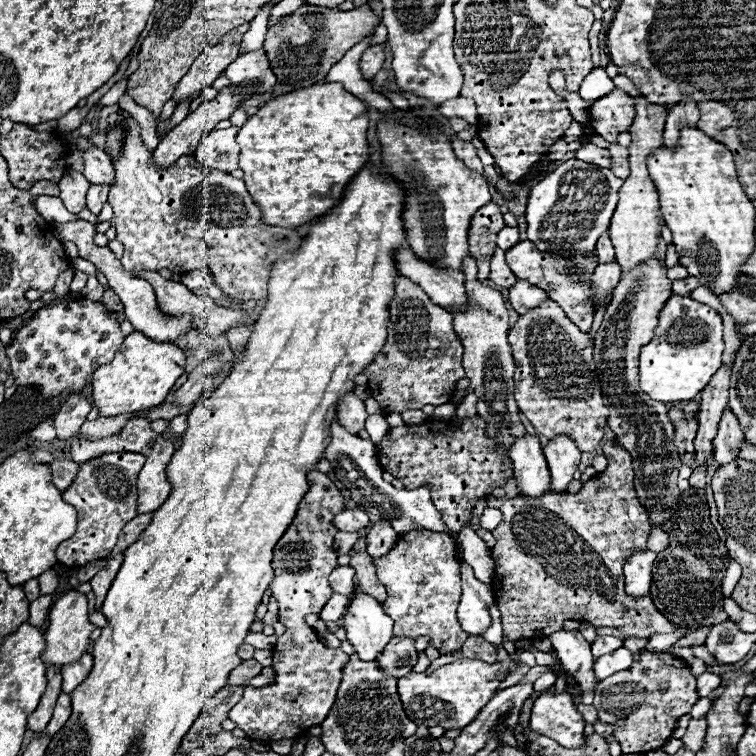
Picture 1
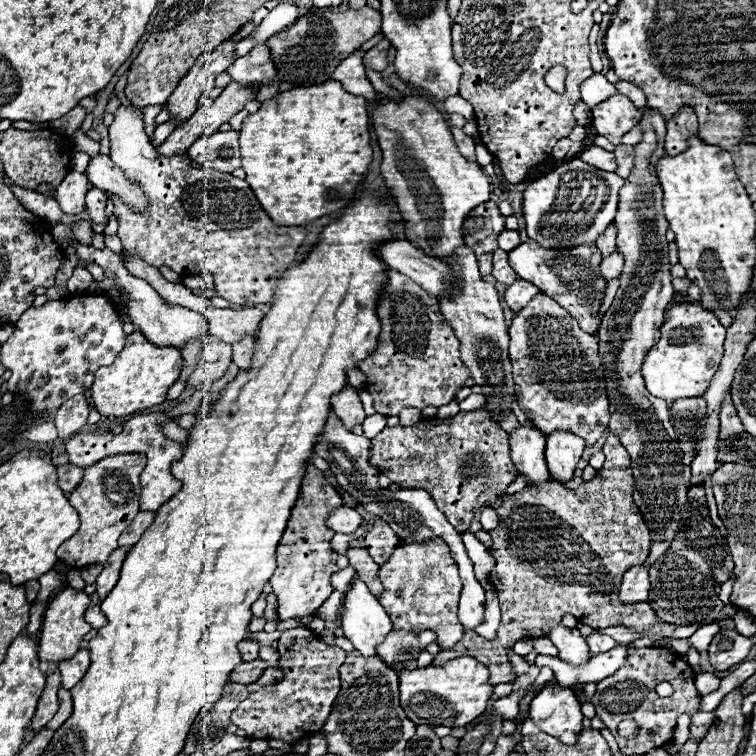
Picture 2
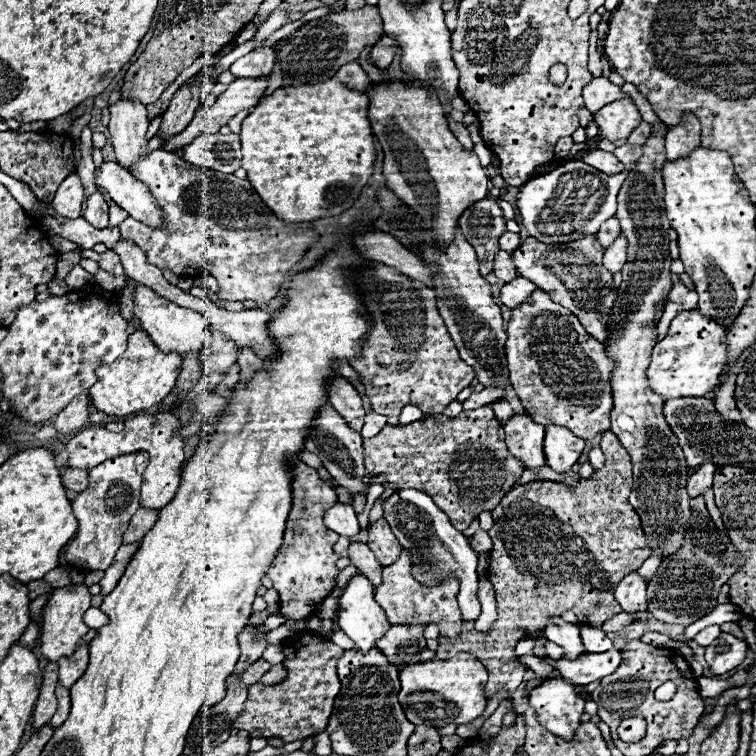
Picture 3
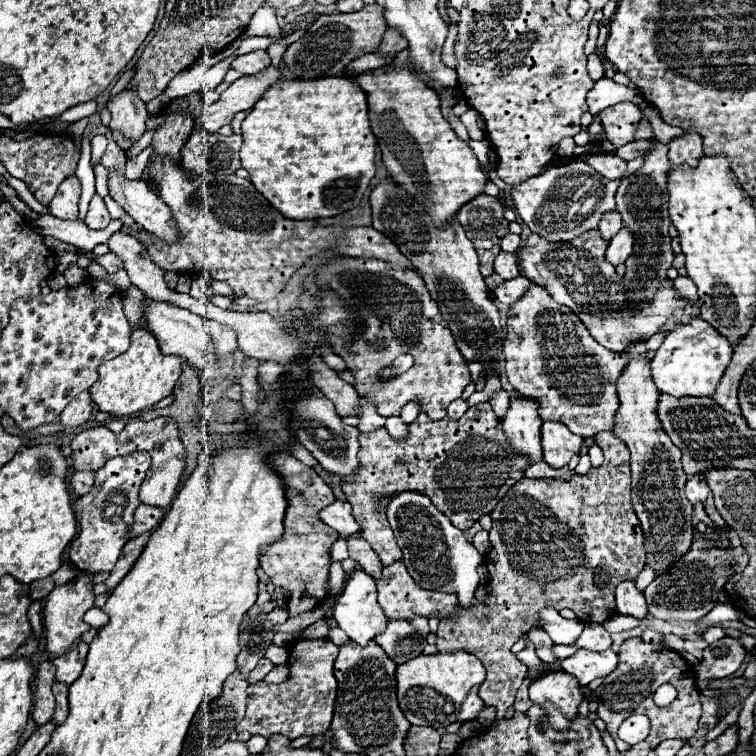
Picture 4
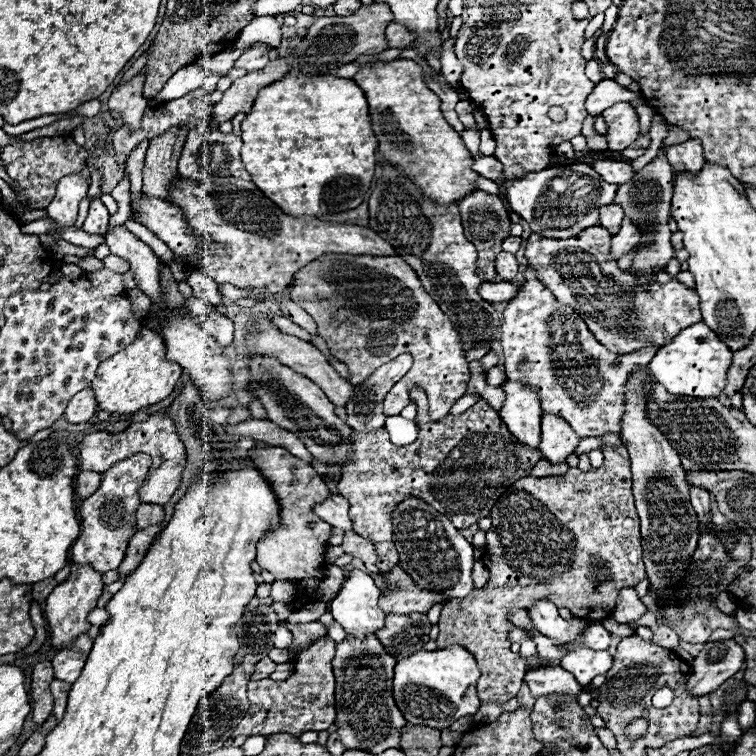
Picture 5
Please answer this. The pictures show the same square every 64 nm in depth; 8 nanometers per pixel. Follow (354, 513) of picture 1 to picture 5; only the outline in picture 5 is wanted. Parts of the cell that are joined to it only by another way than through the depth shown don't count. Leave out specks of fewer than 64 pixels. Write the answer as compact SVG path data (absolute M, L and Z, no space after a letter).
M330 494L324 502L314 506L314 514L318 514L330 526L352 530L352 522L348 518L348 500L340 494Z

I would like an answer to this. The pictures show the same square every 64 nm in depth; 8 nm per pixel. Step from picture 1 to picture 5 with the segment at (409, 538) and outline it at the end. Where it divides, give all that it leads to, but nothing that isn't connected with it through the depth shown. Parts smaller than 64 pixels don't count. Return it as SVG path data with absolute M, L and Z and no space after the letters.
M396 566L392 572L384 574L388 586L398 584L398 588L390 594L380 596L380 608L386 614L412 614L412 612L428 612L434 604L438 604L442 600L440 594L434 592L422 592L412 578L400 568Z

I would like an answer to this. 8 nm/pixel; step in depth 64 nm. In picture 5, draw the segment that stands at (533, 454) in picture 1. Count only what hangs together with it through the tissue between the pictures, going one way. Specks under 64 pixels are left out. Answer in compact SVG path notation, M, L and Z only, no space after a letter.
M506 380L502 384L506 400L500 408L500 416L512 434L526 446L538 448L540 444L540 398L526 382Z

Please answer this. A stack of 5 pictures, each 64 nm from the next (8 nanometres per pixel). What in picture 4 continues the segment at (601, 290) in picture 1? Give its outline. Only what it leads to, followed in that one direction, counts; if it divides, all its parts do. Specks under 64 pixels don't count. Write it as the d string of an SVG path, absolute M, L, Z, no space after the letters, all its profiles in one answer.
M624 226L608 244L606 250L606 260L610 260L610 264L618 266L620 262L626 262L626 258L632 254L632 246L634 246L634 234Z

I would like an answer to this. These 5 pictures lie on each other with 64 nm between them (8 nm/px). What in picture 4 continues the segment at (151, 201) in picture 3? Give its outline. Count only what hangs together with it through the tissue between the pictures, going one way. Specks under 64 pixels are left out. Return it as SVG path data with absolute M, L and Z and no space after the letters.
M110 172L108 178L110 196L140 224L144 230L156 234L160 240L168 244L178 242L180 232L176 228L176 220L172 218L172 210L152 192L148 190L144 180L126 180Z

